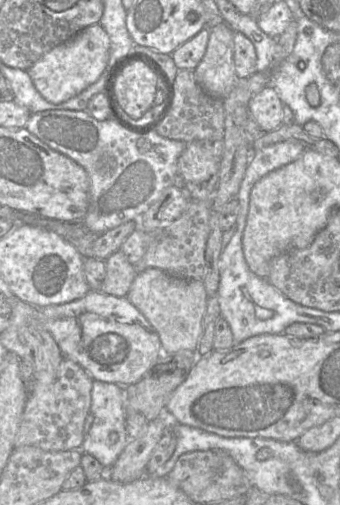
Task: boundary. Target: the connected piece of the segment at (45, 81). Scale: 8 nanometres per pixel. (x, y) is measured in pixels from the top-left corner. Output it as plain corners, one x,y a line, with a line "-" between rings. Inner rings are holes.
96,23
44,54
28,69
28,73
41,96
50,103
59,104
95,83
107,69
109,57
109,35
100,23

